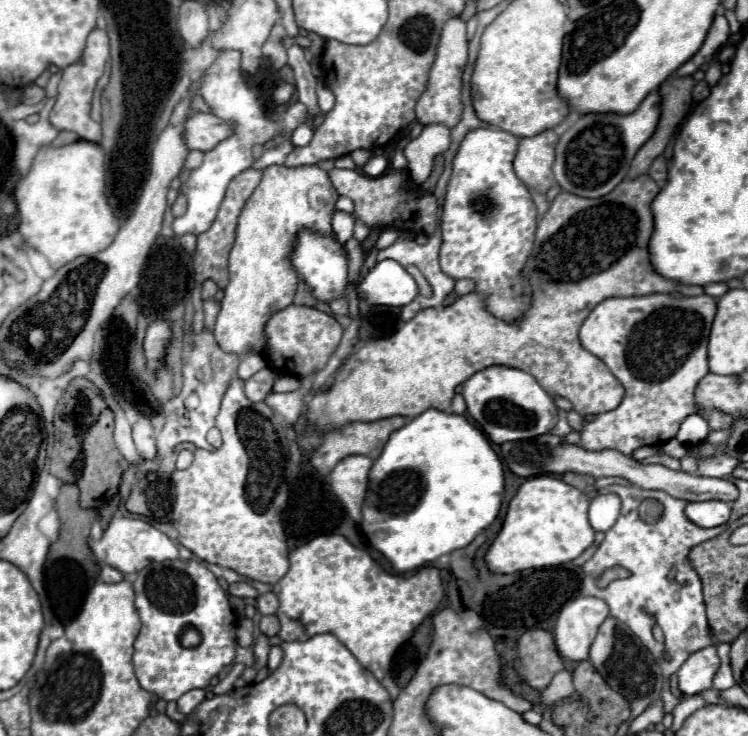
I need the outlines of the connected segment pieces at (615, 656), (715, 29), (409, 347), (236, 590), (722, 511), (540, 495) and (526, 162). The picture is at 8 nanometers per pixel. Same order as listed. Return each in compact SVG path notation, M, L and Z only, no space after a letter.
M608 617L590 647L590 663L596 667L596 671L604 677L604 681L622 693L630 705L632 717L638 717L648 705L656 703L662 693L662 669L656 661L656 657L642 645L642 641L624 625L622 621L616 621L614 617Z
M716 15L714 23L712 23L712 27L710 27L710 31L706 35L706 41L700 47L700 51L690 61L686 61L676 71L676 75L678 77L686 77L686 75L692 75L694 71L698 71L704 63L708 63L715 56L717 51L722 48L722 45L727 43L729 36L730 29L726 17L724 15Z
M648 175L624 179L620 185L616 185L612 193L604 195L602 199L584 199L576 197L574 193L560 191L536 229L534 249L524 265L524 279L532 289L532 299L530 307L516 323L508 323L494 317L486 309L484 295L478 291L458 297L448 307L422 309L420 313L416 313L414 319L406 321L392 337L368 339L360 343L360 349L352 353L346 359L344 367L336 373L330 389L324 393L316 393L308 401L308 421L318 429L338 429L352 421L376 421L394 415L404 415L412 419L424 413L428 407L448 411L454 397L454 387L490 365L516 367L534 375L550 397L566 397L582 417L616 409L624 397L624 387L596 355L592 355L580 345L578 339L580 325L584 323L588 313L608 297L632 297L674 291L682 295L704 293L704 289L698 285L684 285L662 277L654 271L654 265L650 263L648 241L654 229L650 205L658 193L660 185Z
M232 583L230 589L228 589L230 595L236 595L236 597L258 597L256 589L250 587L248 583Z
M698 501L688 503L684 515L698 527L718 527L730 519L730 505L724 501Z
M556 475L530 477L508 505L502 531L486 553L494 573L516 573L524 569L554 567L574 561L594 543L594 529L588 521L590 499Z
M548 129L536 137L520 139L520 147L514 159L516 175L538 193L546 193L554 185L552 163L554 163L554 145L558 135Z

